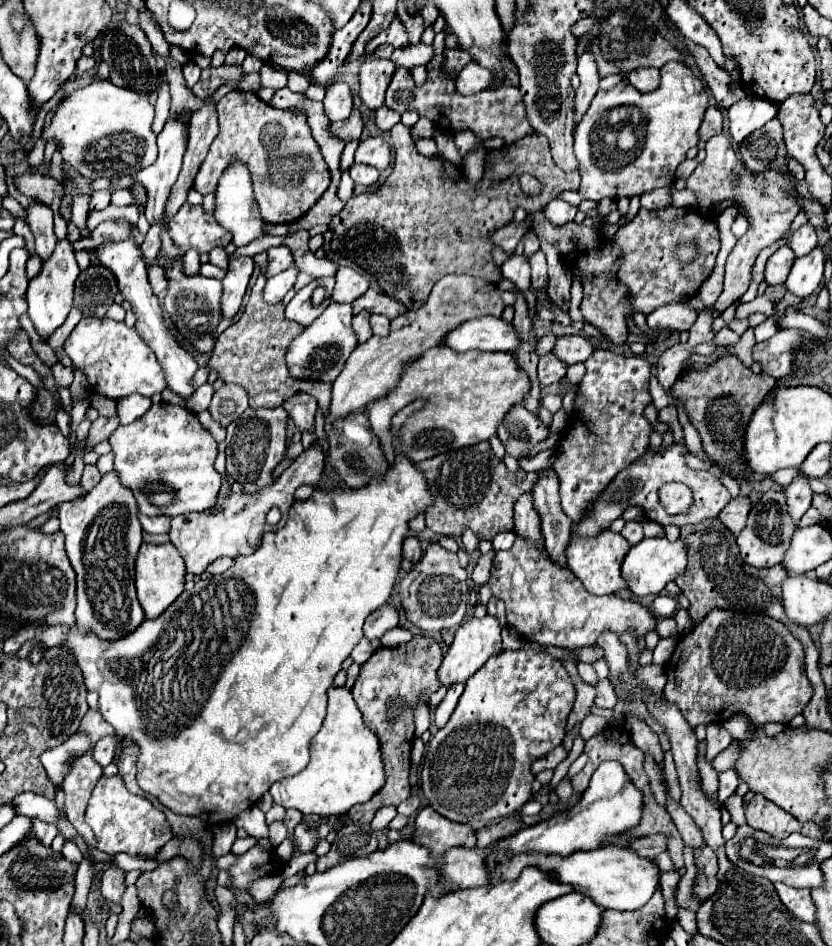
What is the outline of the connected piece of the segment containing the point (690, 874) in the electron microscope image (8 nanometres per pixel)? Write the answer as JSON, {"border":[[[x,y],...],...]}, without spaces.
{"border":[[[685,847],[683,851],[683,858],[685,861],[686,873],[681,877],[678,883],[678,893],[676,897],[677,904],[694,912],[697,912],[701,903],[693,894],[694,880],[696,878],[697,870],[694,862],[693,850]]]}

